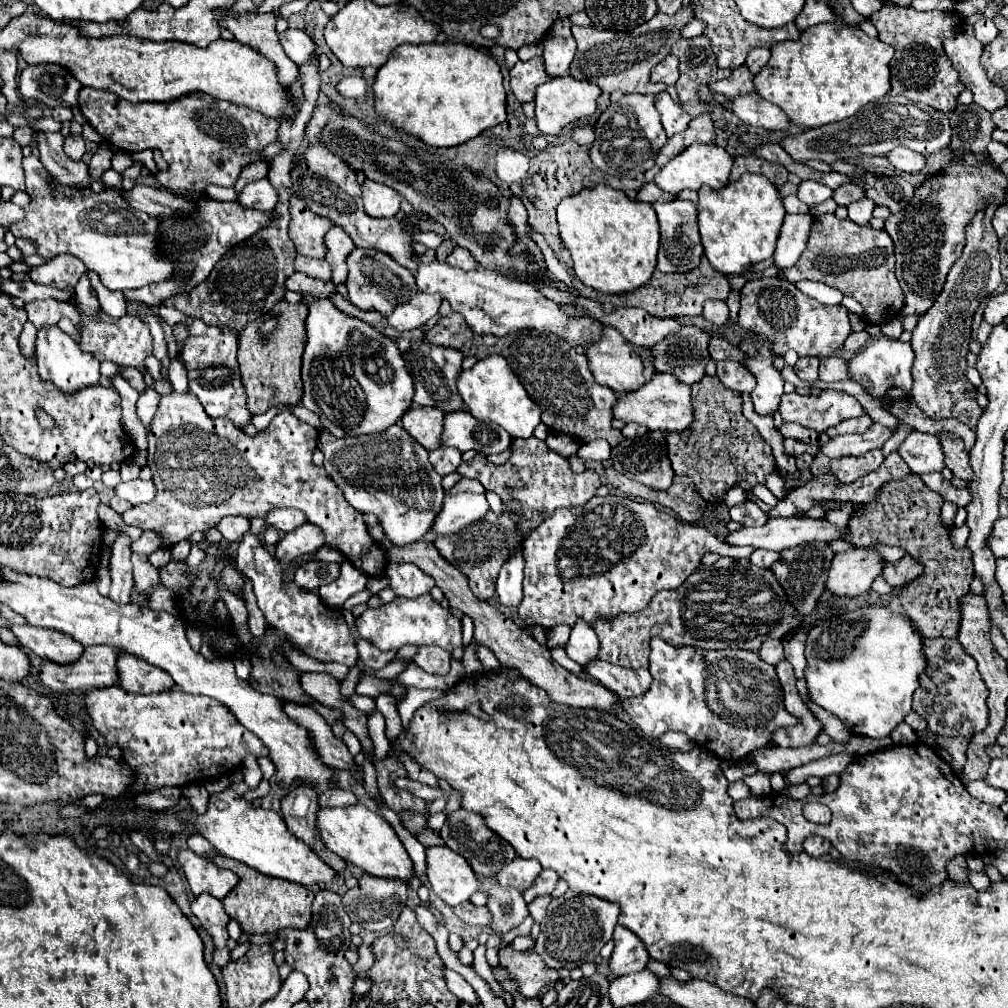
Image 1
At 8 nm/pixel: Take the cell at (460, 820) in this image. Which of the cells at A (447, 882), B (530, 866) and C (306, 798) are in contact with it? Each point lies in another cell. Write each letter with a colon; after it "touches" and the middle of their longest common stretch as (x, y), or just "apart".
A: touches (464, 858)
B: touches (504, 865)
C: apart

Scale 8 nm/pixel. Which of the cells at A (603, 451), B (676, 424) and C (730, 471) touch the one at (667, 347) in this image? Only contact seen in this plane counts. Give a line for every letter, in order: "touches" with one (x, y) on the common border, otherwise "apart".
A: apart
B: touches (675, 377)
C: touches (699, 380)

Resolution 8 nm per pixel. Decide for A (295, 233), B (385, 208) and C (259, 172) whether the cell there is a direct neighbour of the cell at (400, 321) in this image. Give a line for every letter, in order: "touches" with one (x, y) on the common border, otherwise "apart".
A: apart
B: apart
C: apart

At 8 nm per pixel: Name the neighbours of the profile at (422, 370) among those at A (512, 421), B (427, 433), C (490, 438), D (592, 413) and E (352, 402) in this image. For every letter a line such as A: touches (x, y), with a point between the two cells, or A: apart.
A: touches (458, 391)
B: touches (429, 406)
C: touches (454, 410)
D: touches (445, 346)
E: touches (410, 376)

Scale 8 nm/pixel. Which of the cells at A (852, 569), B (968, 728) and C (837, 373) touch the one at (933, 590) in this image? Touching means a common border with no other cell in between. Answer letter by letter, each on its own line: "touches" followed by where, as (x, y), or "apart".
A: touches (865, 545)
B: touches (939, 636)
C: apart

